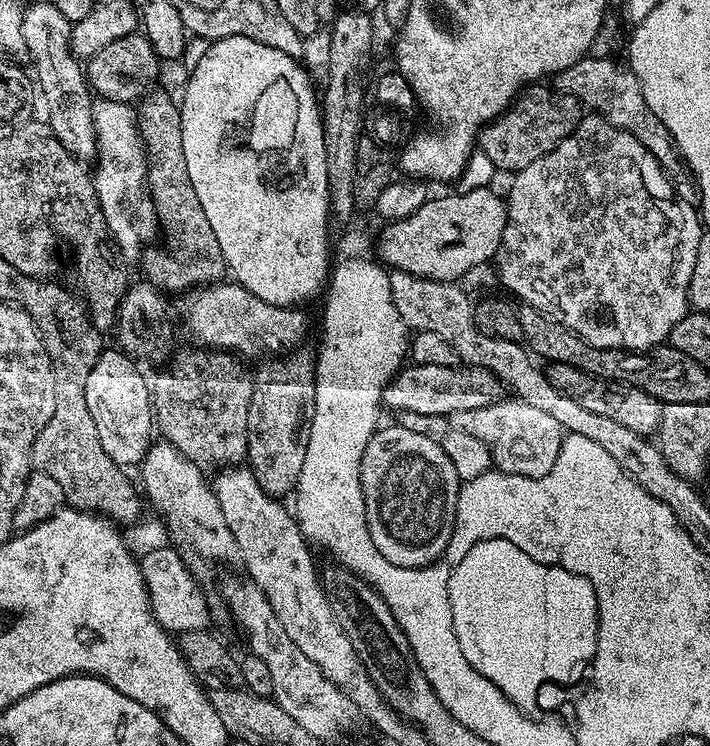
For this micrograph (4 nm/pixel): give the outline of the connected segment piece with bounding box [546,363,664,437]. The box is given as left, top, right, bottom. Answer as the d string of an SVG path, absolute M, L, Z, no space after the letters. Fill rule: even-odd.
M549 363L546 375L550 386L554 386L558 390L562 390L562 394L574 398L574 402L582 402L582 406L586 406L586 410L591 410L594 414L614 418L614 422L622 422L622 426L634 430L634 434L651 437L660 427L664 405L638 386L617 380L600 380L597 376L586 374L569 364Z

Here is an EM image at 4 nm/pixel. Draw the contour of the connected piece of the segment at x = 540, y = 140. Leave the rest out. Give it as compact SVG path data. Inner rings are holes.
M528 86L508 105L508 109L491 124L485 124L478 133L478 148L501 173L515 174L521 172L530 162L542 158L542 154L550 154L562 138L579 126L582 105L569 92L557 90L555 87Z

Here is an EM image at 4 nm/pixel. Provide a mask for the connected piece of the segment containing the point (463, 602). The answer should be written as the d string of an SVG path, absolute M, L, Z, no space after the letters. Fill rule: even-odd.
M498 534L474 537L464 556L451 564L447 572L450 623L464 657L468 660L474 658L477 671L488 678L516 710L524 716L535 717L542 686L554 686L567 679L575 666L591 655L600 625L594 586L585 576L530 558L530 554L518 550L510 538Z

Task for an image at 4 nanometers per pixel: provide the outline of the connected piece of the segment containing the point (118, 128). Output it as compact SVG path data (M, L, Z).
M97 99L92 106L92 121L96 131L96 172L94 168L94 191L104 215L104 225L108 228L111 243L118 249L125 261L132 260L145 251L152 238L157 237L158 221L152 195L148 193L148 158L144 155L144 143L140 137L140 127L136 121L136 108L122 102Z

